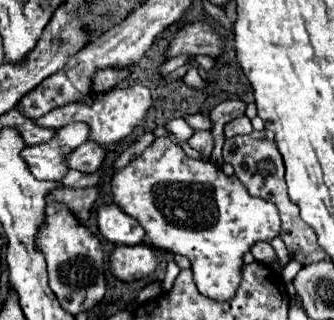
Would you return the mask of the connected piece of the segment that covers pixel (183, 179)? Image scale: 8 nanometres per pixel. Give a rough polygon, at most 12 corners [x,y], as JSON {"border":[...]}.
{"border":[[157,138],[115,172],[115,204],[233,298],[273,204]]}

